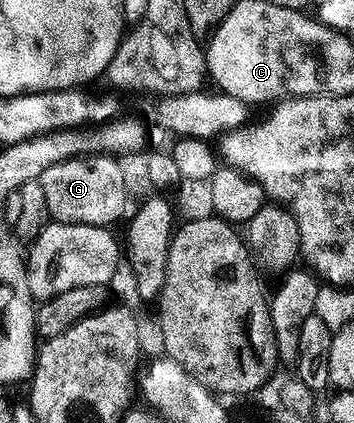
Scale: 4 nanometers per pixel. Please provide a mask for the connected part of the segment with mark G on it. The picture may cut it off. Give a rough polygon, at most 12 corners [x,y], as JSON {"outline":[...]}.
{"outline":[[109,154],[47,166],[40,181],[59,224],[113,226],[125,176]]}

